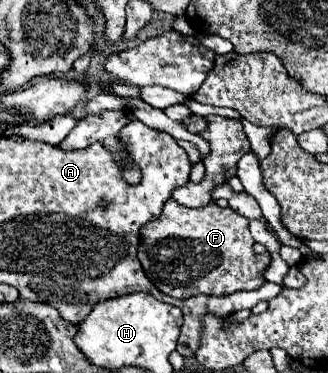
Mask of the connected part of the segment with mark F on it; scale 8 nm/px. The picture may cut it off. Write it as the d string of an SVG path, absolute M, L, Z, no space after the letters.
M169 199L161 215L141 229L139 261L151 283L169 297L187 299L197 293L231 295L265 283L263 271L269 265L269 253L255 255L253 243L249 221L231 207L221 209L211 201L201 209L189 209Z

